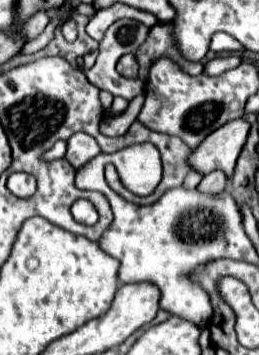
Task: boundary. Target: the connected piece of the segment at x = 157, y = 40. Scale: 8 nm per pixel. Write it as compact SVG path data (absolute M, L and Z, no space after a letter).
M155 24L147 36L147 40L139 46L135 52L135 58L139 62L139 78L147 80L149 68L157 58L169 58L173 60L185 74L197 76L203 72L201 62L189 62L185 60L179 50L175 48L173 36L171 36L171 24Z

